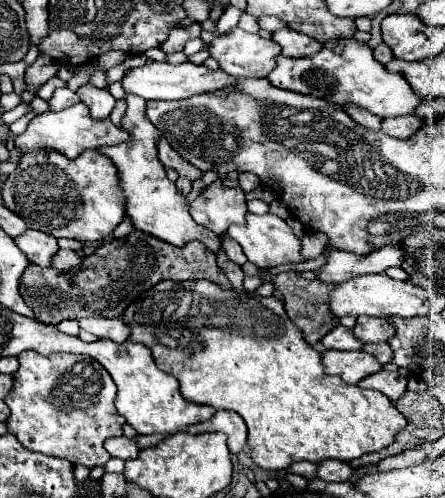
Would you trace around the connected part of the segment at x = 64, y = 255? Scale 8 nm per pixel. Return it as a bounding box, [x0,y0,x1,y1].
[52,249,80,271]

